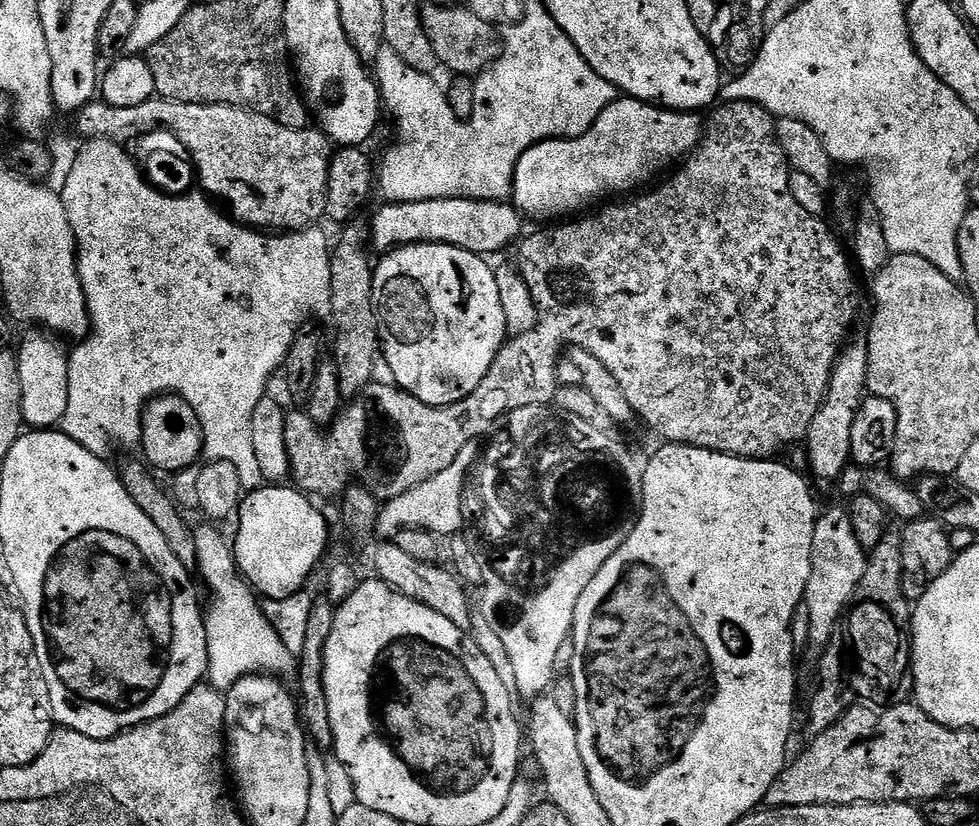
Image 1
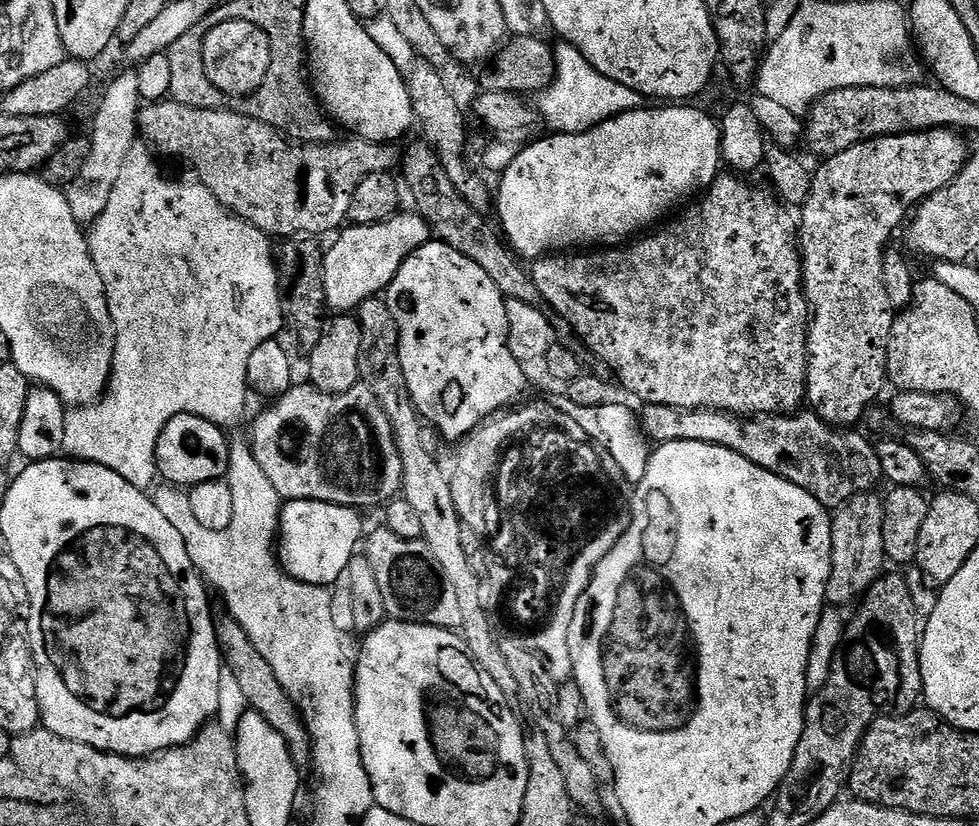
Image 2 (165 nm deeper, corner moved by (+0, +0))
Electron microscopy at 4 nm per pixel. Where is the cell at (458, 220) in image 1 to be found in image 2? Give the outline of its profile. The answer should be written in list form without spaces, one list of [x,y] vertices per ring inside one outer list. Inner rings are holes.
[[[416,210],[397,211],[396,215],[377,224],[345,227],[323,253],[327,307],[336,314],[352,314],[362,302],[379,297],[392,284],[404,259],[429,243],[433,236],[428,221]]]

